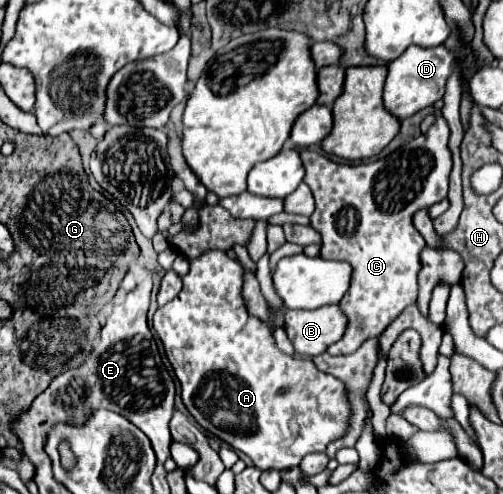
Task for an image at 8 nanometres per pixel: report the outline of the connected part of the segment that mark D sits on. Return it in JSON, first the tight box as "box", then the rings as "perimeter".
{"box":[383,45,455,121],"perimeter":[[[411,45],[409,51],[405,51],[405,55],[397,57],[389,65],[389,75],[387,75],[385,91],[383,91],[385,109],[389,113],[393,113],[395,119],[403,121],[403,119],[415,115],[417,111],[439,101],[445,93],[445,83],[447,83],[447,77],[451,75],[453,61],[455,61],[455,57],[451,51],[447,51],[445,45],[431,47],[431,49]]]}

